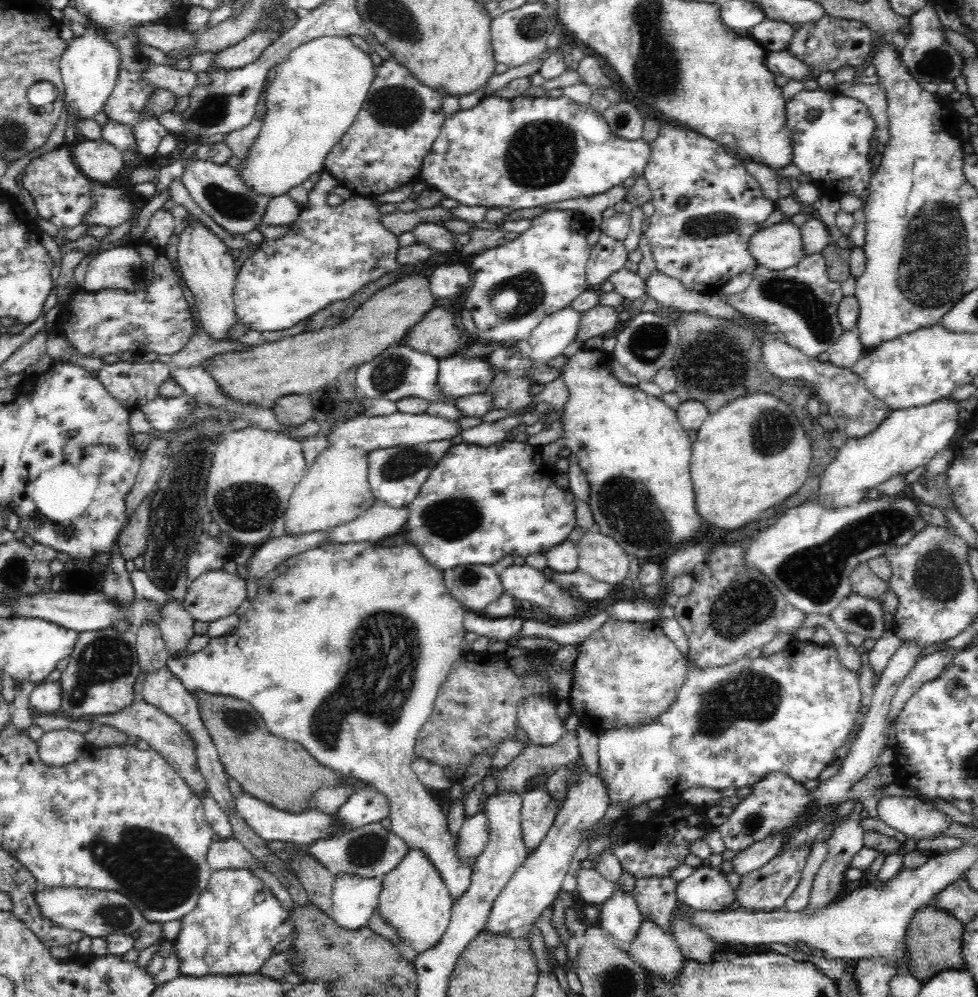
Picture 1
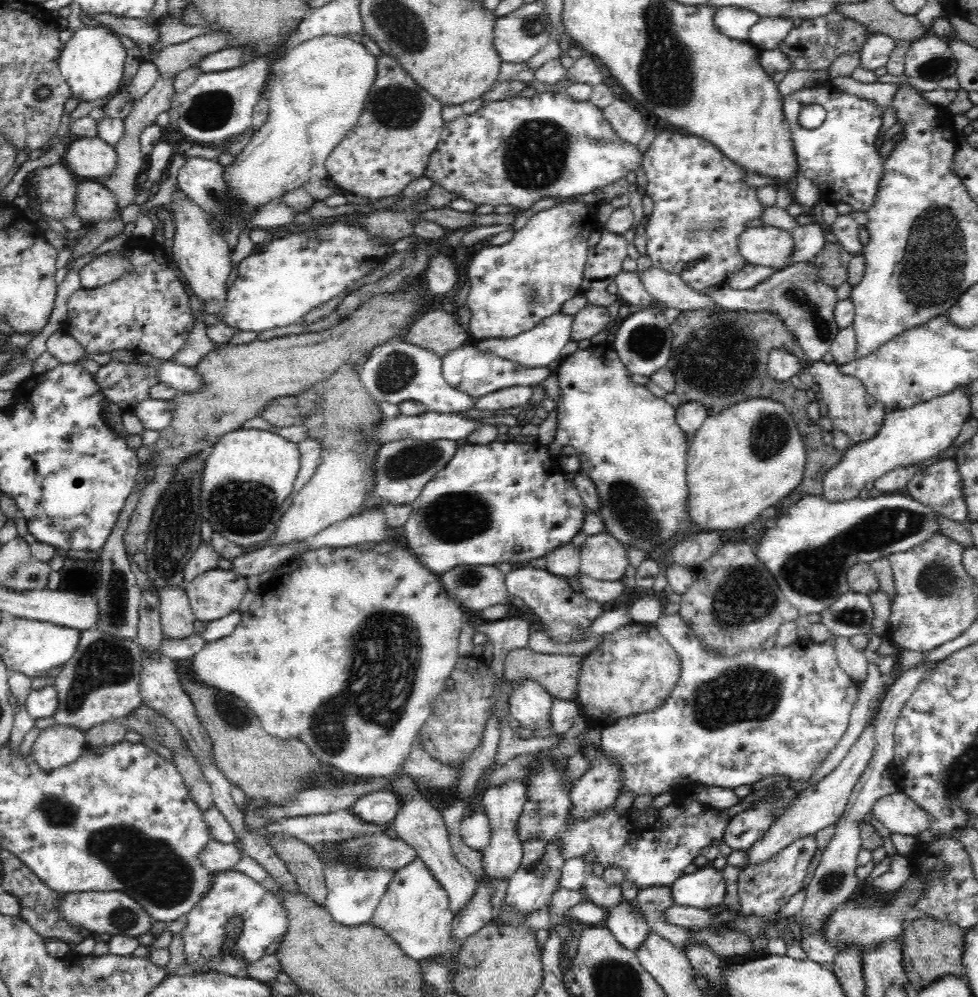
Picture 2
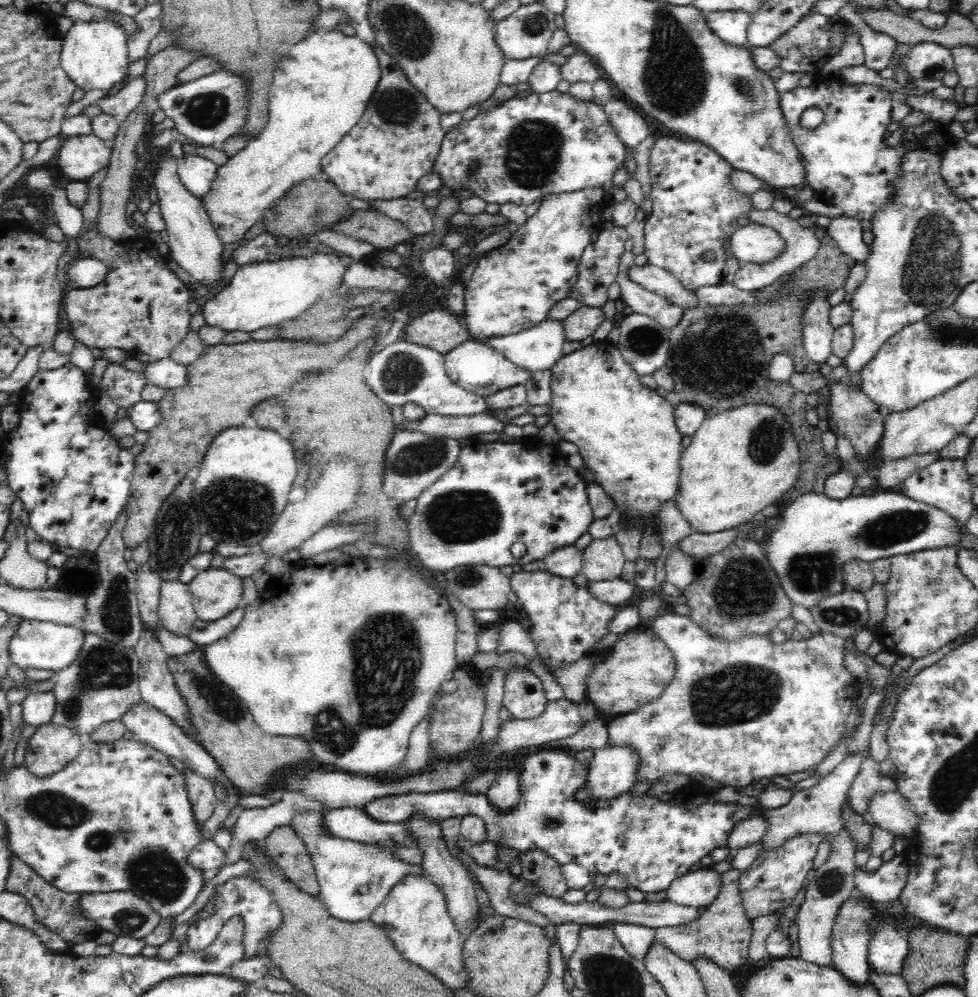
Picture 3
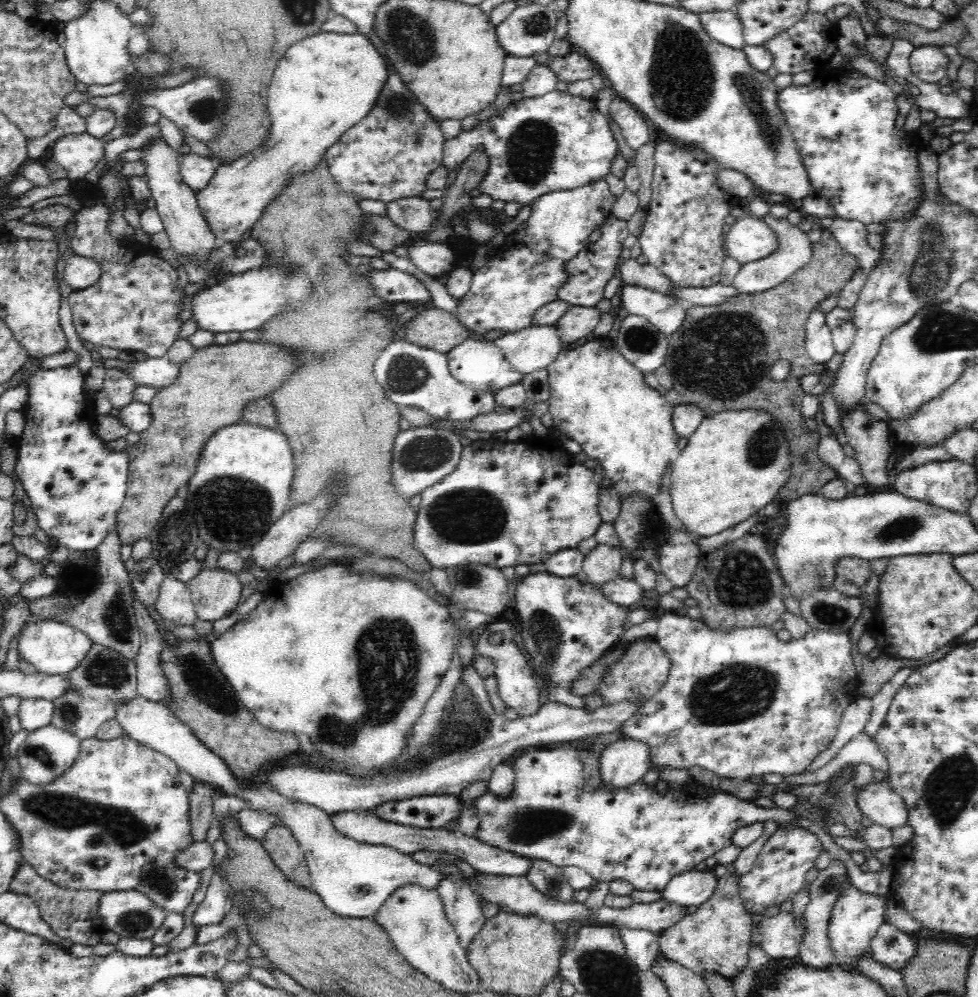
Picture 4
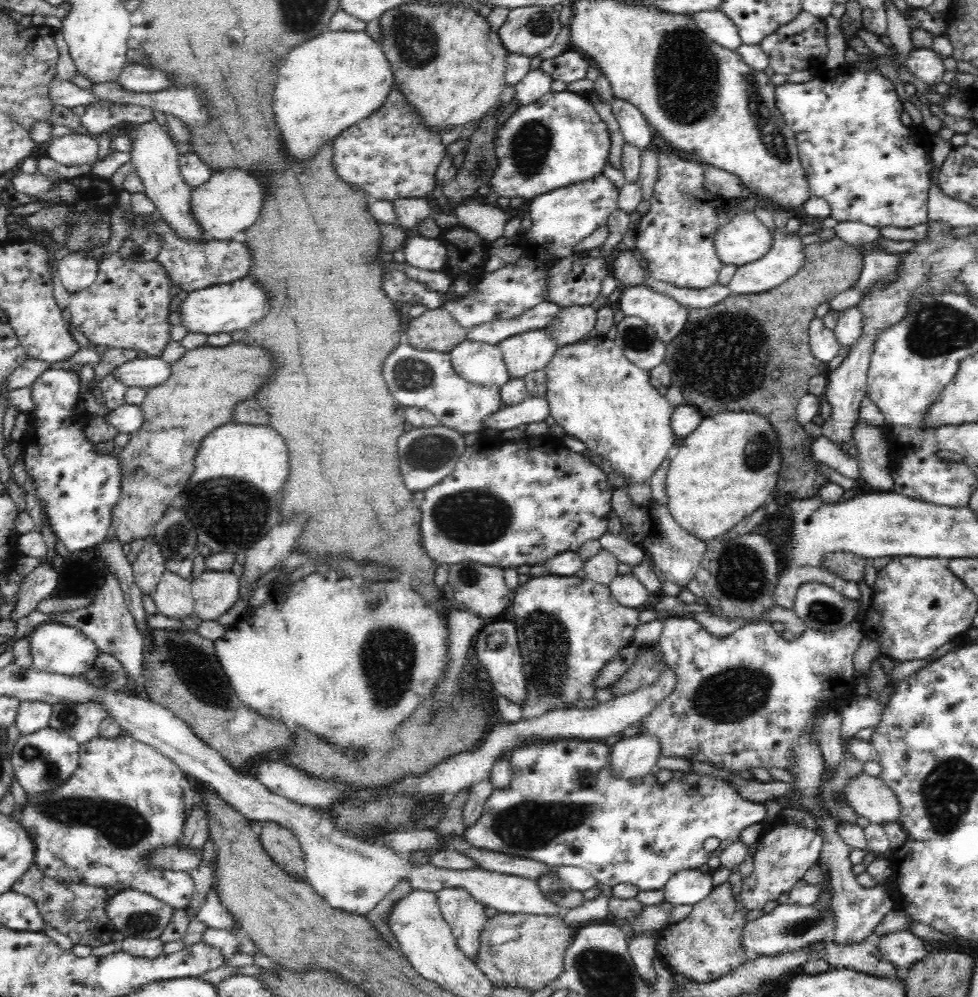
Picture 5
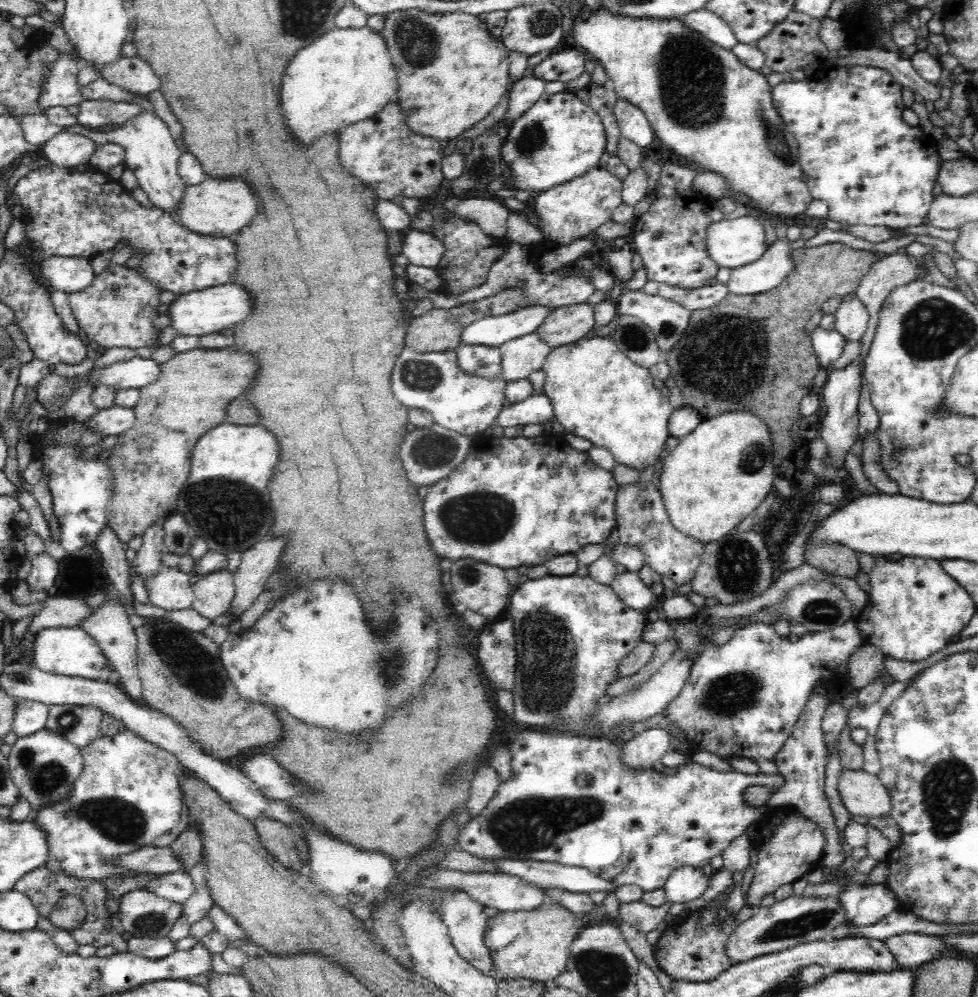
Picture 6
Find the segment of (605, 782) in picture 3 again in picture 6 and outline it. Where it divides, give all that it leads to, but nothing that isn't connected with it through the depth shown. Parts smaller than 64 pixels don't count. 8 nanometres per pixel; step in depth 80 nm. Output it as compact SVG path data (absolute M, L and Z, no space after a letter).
M650 728L634 735L620 746L624 767L632 771L652 769L655 762L661 760L670 747L670 735L662 728Z

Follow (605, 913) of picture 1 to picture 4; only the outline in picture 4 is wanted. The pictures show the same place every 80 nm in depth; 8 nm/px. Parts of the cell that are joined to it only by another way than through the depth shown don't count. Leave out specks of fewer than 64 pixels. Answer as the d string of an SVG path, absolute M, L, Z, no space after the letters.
M618 927L618 933L626 954L635 964L637 971L649 975L650 964L654 962L660 948L658 933L626 927Z

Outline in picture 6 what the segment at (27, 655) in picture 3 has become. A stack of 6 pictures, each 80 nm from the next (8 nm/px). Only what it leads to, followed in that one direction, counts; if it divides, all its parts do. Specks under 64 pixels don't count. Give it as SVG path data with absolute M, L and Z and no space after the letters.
M44 628L36 633L32 650L33 664L41 671L66 677L86 678L106 683L109 678L108 659L92 636L82 628Z

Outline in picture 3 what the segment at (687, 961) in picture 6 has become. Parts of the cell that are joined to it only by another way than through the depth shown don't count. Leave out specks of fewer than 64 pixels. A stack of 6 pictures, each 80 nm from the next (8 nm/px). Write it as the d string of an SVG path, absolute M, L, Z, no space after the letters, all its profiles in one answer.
M730 869L721 873L722 890L720 896L711 905L702 909L700 917L682 926L658 926L654 928L655 939L665 944L674 954L690 961L696 956L709 958L719 964L732 976L739 973L738 970L749 964L749 946L752 936L751 919L744 915L743 902L739 892L739 876L741 872Z

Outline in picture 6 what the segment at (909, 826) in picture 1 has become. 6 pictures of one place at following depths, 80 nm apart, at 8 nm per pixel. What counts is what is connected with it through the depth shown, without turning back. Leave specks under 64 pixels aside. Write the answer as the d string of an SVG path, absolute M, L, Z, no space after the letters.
M844 769L838 779L838 790L851 816L891 816L892 799L889 790L876 775L863 769Z

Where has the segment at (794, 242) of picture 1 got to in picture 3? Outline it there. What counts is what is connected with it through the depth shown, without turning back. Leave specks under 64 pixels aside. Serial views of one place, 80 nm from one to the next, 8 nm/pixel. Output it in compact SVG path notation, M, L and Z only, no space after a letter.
M750 223L738 227L729 240L733 256L741 265L768 264L785 251L785 239L777 230Z

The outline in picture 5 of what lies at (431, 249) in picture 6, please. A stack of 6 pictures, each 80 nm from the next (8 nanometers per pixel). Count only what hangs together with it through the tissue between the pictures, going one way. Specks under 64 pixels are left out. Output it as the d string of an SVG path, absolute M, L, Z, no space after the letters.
M422 235L407 238L403 246L405 263L420 270L442 272L448 264L447 248L440 239L428 239Z

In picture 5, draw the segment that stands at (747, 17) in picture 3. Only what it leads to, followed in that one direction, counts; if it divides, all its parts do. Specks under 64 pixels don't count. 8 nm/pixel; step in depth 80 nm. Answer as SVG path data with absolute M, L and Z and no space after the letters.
M720 9L702 11L692 17L694 22L697 22L698 28L720 46L726 47L728 50L737 50L743 43L738 27L726 12L722 12Z

